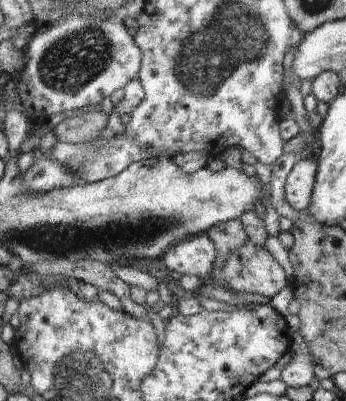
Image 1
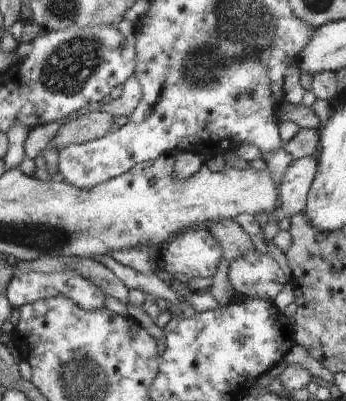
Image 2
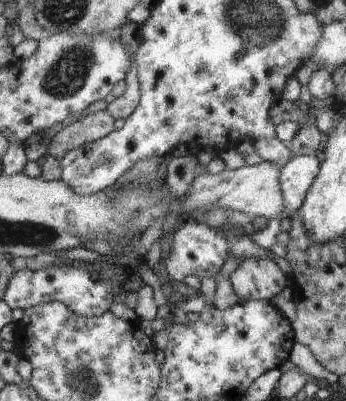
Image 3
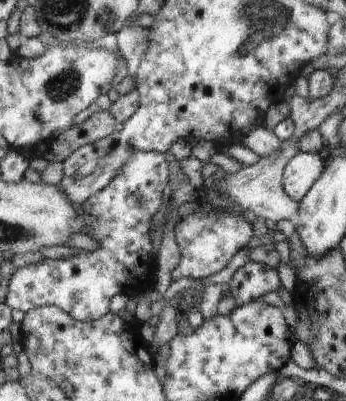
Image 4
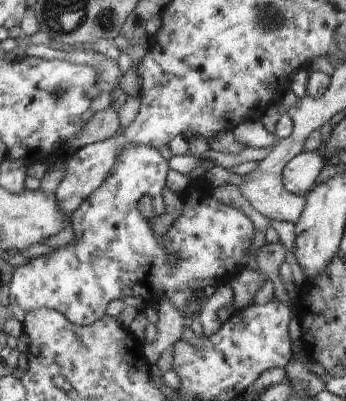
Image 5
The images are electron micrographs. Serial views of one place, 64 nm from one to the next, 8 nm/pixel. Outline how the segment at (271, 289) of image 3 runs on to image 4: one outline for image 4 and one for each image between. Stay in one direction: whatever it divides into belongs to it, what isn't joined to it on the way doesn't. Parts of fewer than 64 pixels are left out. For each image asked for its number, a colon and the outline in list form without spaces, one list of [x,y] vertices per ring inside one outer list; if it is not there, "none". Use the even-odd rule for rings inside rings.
4: [[[249,260],[231,276],[227,290],[233,294],[237,306],[247,304],[251,300],[273,300],[275,294],[283,288],[279,274],[273,266],[263,262]]]

